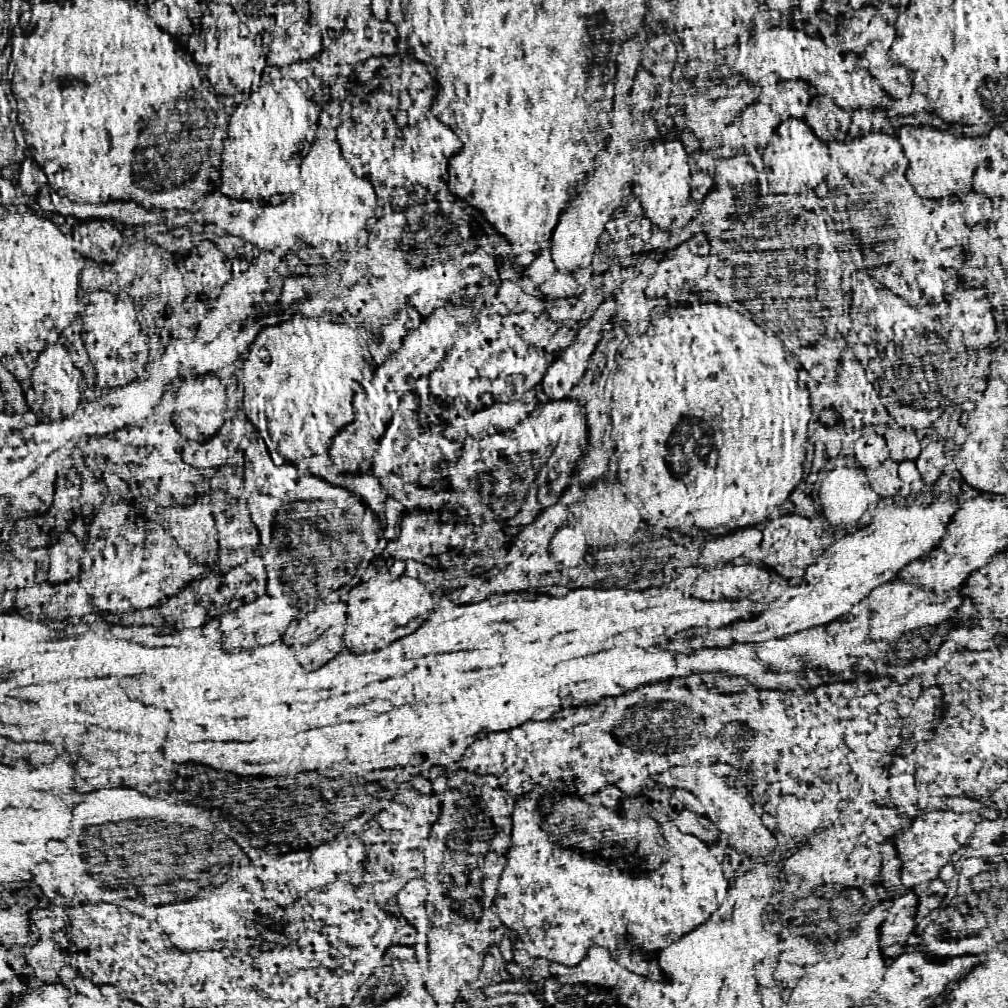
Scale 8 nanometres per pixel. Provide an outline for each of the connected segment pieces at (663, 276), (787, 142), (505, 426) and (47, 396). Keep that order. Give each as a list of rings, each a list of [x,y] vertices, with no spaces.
[[[692,236],[670,250],[666,260],[658,260],[646,286],[646,298],[658,298],[674,286],[702,278],[706,274],[706,256],[708,242],[702,242],[702,236]]]
[[[782,118],[770,140],[758,148],[758,154],[762,158],[762,174],[776,186],[776,190],[788,196],[810,192],[826,176],[826,144],[818,140],[800,118]]]
[[[494,402],[468,420],[468,432],[474,438],[502,434],[512,430],[524,418],[524,402]]]
[[[48,346],[40,352],[36,366],[32,368],[30,374],[30,382],[36,394],[36,402],[40,404],[42,412],[50,418],[50,420],[60,420],[64,416],[70,416],[76,406],[78,406],[78,384],[80,384],[80,370],[74,364],[72,354],[62,348],[62,346]]]

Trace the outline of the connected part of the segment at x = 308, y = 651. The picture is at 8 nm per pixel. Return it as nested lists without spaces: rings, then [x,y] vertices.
[[[344,600],[318,602],[296,624],[296,630],[294,630],[294,636],[292,636],[294,656],[302,664],[308,664],[310,668],[322,666],[324,662],[332,660],[334,656],[348,650],[346,642],[344,642],[344,630],[346,630],[346,602]]]

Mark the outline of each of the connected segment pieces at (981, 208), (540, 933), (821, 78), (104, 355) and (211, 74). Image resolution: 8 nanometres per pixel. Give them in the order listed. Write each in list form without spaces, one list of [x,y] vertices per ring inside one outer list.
[[[966,192],[964,194],[964,224],[968,228],[976,224],[984,224],[988,216],[990,216],[988,200],[976,192]]]
[[[534,786],[534,788],[530,788],[530,792],[526,792],[526,796],[516,798],[516,804],[514,804],[514,810],[512,810],[512,836],[510,836],[510,848],[508,848],[506,860],[508,862],[506,862],[504,872],[502,872],[498,892],[496,892],[496,898],[494,898],[498,920],[504,926],[516,930],[518,938],[524,942],[526,952],[530,956],[540,956],[540,958],[546,958],[546,960],[552,960],[552,962],[558,962],[558,964],[564,964],[564,966],[576,966],[590,946],[604,946],[604,948],[610,948],[612,952],[620,950],[620,954],[636,956],[638,960],[648,962],[652,972],[660,972],[662,962],[658,962],[650,954],[660,950],[660,948],[666,948],[668,942],[678,940],[688,930],[692,930],[696,924],[700,924],[704,918],[708,918],[722,904],[722,900],[728,892],[728,882],[726,882],[726,874],[720,866],[720,860],[710,852],[710,848],[702,840],[698,840],[696,836],[690,836],[690,834],[682,834],[672,820],[658,824],[650,816],[628,818],[626,814],[622,814],[618,810],[606,808],[602,804],[600,804],[600,808],[596,808],[596,804],[588,802],[588,798],[580,800],[580,798],[574,798],[574,796],[568,796],[568,806],[566,806],[566,796],[562,792],[552,790],[552,788],[542,788],[542,786]]]
[[[768,28],[756,32],[746,42],[742,42],[736,50],[734,68],[742,78],[750,84],[764,88],[778,78],[796,78],[808,82],[820,96],[830,96],[838,108],[854,110],[854,108],[890,108],[892,98],[884,94],[884,90],[870,78],[864,70],[862,62],[854,54],[838,54],[828,48],[818,36],[808,36],[802,30],[788,28]]]
[[[90,292],[88,304],[82,310],[82,332],[86,332],[86,350],[94,362],[96,386],[100,390],[124,386],[126,382],[134,380],[148,362],[146,334],[136,318],[134,302],[122,292]]]
[[[208,4],[204,26],[200,32],[188,38],[188,50],[192,50],[196,62],[208,68],[208,80],[220,94],[246,90],[260,74],[268,54],[262,40],[248,30],[246,22],[228,4]]]

